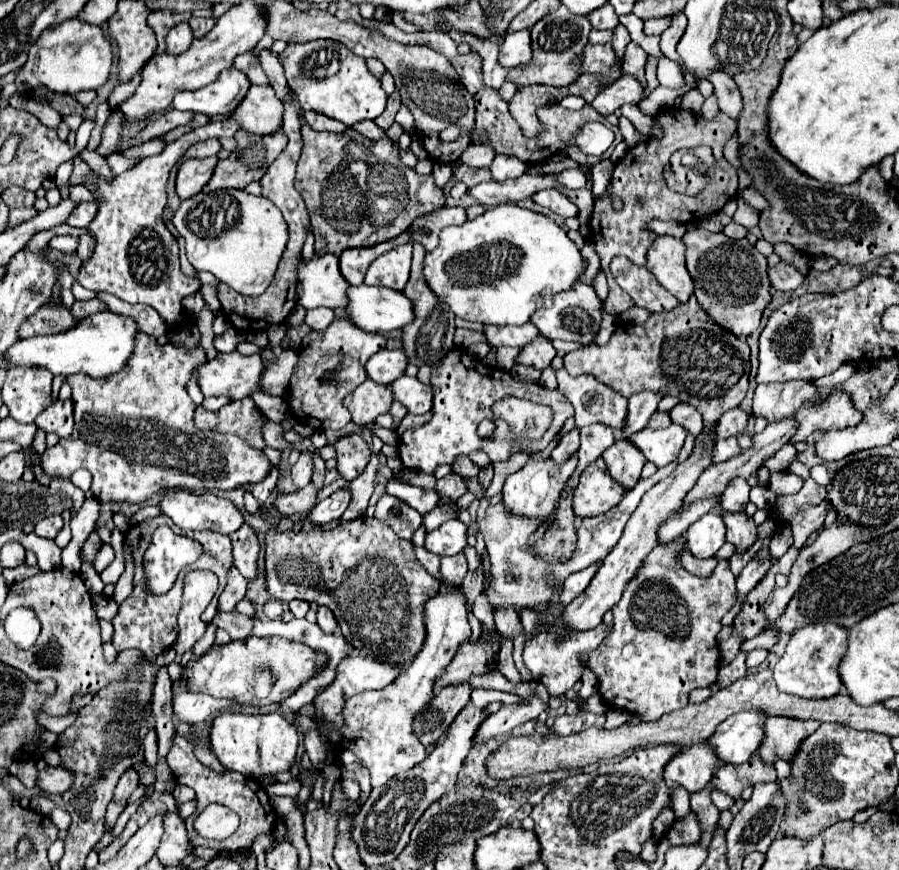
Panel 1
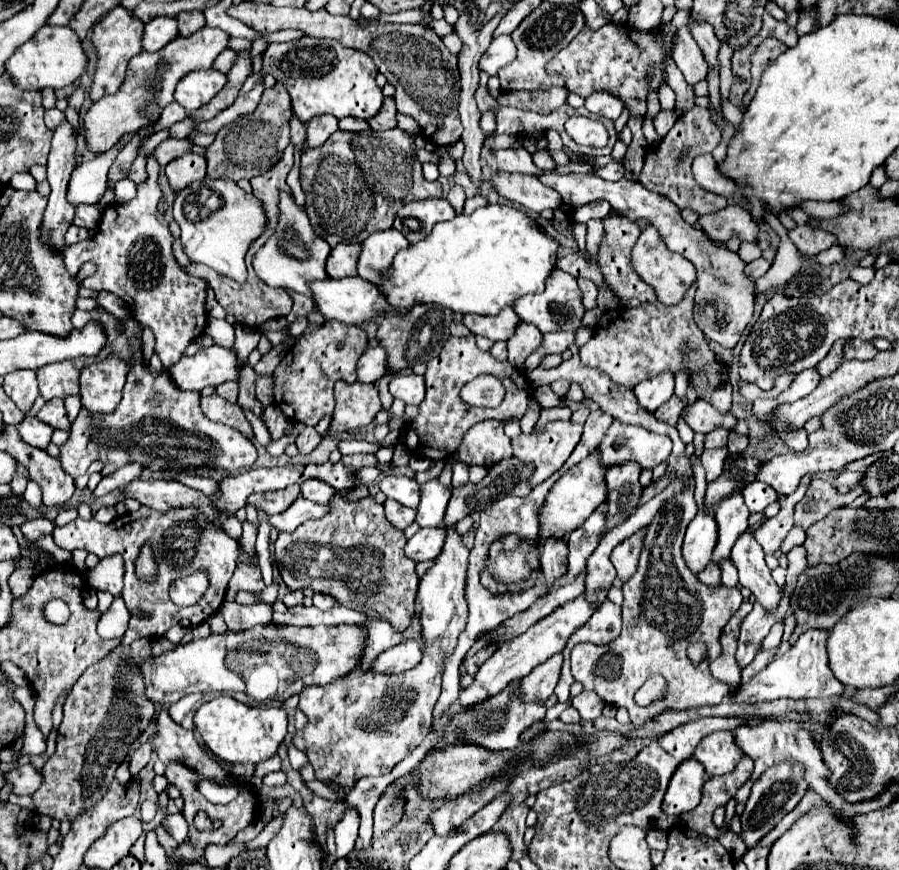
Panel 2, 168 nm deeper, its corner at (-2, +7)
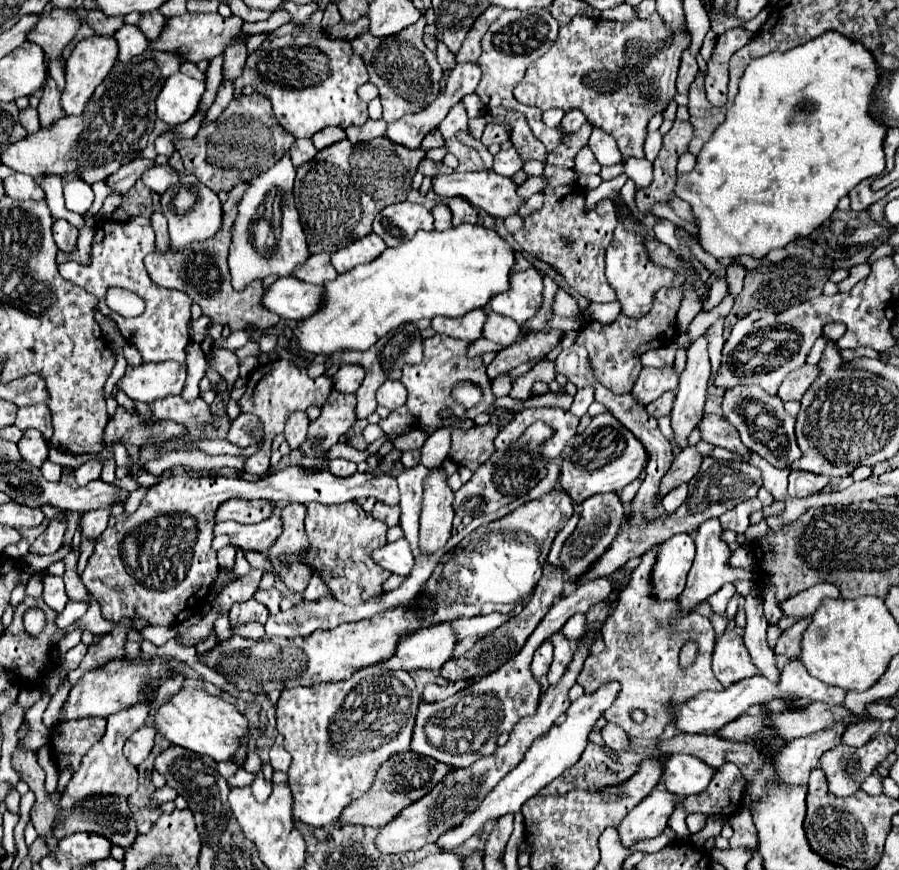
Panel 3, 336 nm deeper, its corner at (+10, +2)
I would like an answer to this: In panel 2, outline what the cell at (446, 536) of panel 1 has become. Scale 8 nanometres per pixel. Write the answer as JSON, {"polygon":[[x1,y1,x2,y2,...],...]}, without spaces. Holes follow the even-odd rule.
{"polygon":[[423,527,413,535,405,545,405,555,413,561,433,561,445,545,447,529,445,527]]}

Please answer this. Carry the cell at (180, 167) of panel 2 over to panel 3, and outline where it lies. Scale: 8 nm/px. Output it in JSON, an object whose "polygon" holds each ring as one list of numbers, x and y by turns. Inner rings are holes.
{"polygon":[[155,164,153,168,149,168,143,176,141,176,141,182,157,192,157,194,163,194,169,186,173,186,175,182,179,182,179,174,169,166,169,164]]}

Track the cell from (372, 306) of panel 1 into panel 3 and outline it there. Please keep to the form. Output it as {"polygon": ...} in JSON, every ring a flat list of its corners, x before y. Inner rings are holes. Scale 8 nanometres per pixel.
{"polygon":[[461,224,457,228,449,228,443,232,419,230,409,242,397,248,387,248,385,254,381,254,373,262,355,266,353,270,339,274,335,280,325,282,323,290,321,286,305,284,293,276,277,278,263,292,261,306,265,306,265,310,275,312,285,320,299,320,291,330,293,330,293,340,305,354,331,356,333,352,343,352,343,350,367,350,375,344,377,338,383,338,387,332,395,330,399,324,405,322,415,322,421,318,435,318,435,316,453,318,453,316,467,314,469,310,483,308,489,302,489,298,493,298,493,294,509,290,509,274,513,264,515,260,513,260,511,246,497,232,481,224,475,226]]}

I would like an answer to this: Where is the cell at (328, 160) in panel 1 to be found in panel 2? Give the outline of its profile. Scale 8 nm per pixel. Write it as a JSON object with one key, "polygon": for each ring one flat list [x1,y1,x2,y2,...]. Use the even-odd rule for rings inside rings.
{"polygon":[[395,127,389,131,341,131,337,129,323,145,305,149,301,153,301,187,307,203,305,211,319,237,331,247,339,243,363,243,369,235,393,227,397,211,413,199,439,199,443,195,439,181,427,181,421,171,421,163,415,157,415,137]]}

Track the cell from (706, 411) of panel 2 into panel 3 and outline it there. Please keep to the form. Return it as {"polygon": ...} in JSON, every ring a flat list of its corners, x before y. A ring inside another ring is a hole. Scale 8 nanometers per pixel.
{"polygon":[[705,414,699,424,699,430,701,430,701,440,713,446,727,448,729,452,735,454,737,460,749,462,749,450,739,440,737,430,733,430,733,426,725,418,715,416,715,414]]}

